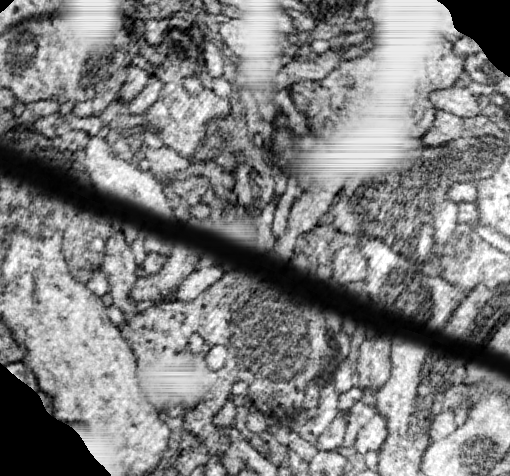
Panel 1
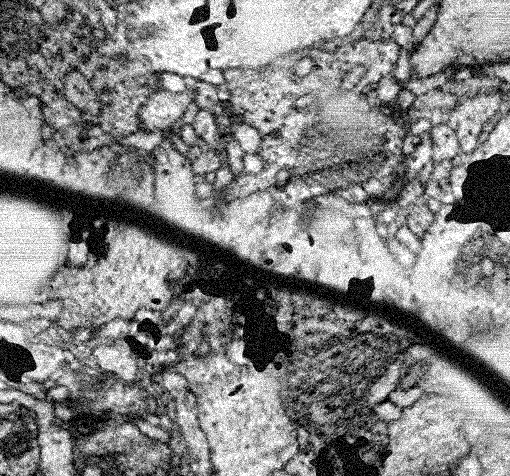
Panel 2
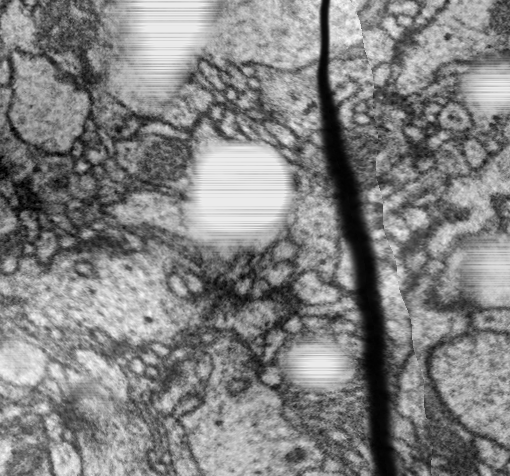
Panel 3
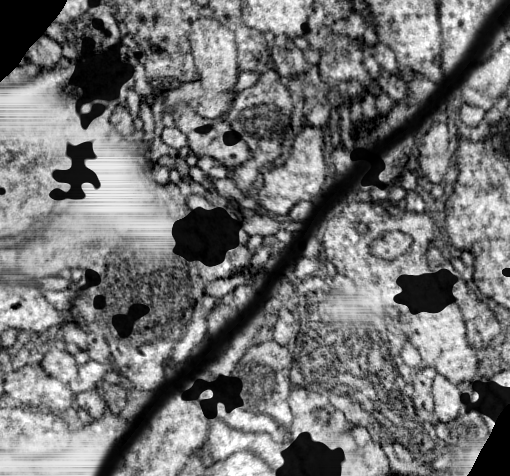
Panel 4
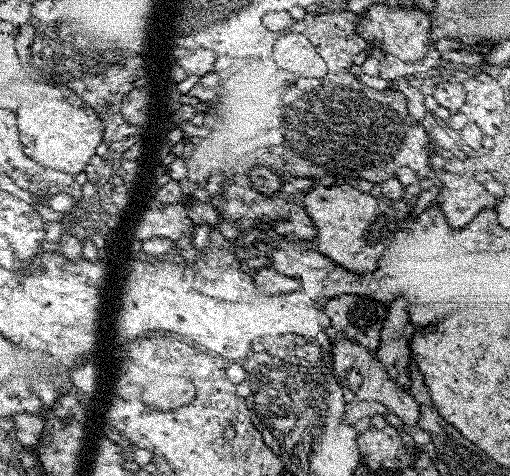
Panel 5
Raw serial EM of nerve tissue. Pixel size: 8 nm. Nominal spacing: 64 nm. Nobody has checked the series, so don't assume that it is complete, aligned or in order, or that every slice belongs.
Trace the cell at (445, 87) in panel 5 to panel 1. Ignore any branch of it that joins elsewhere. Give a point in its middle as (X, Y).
(331, 439)

